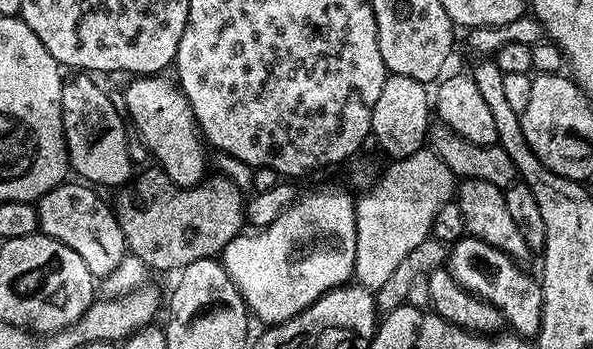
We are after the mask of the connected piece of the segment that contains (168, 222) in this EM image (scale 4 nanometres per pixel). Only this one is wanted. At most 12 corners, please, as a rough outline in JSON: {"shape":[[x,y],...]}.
{"shape":[[160,169],[116,192],[130,256],[173,271],[220,256],[246,200],[217,173]]}

